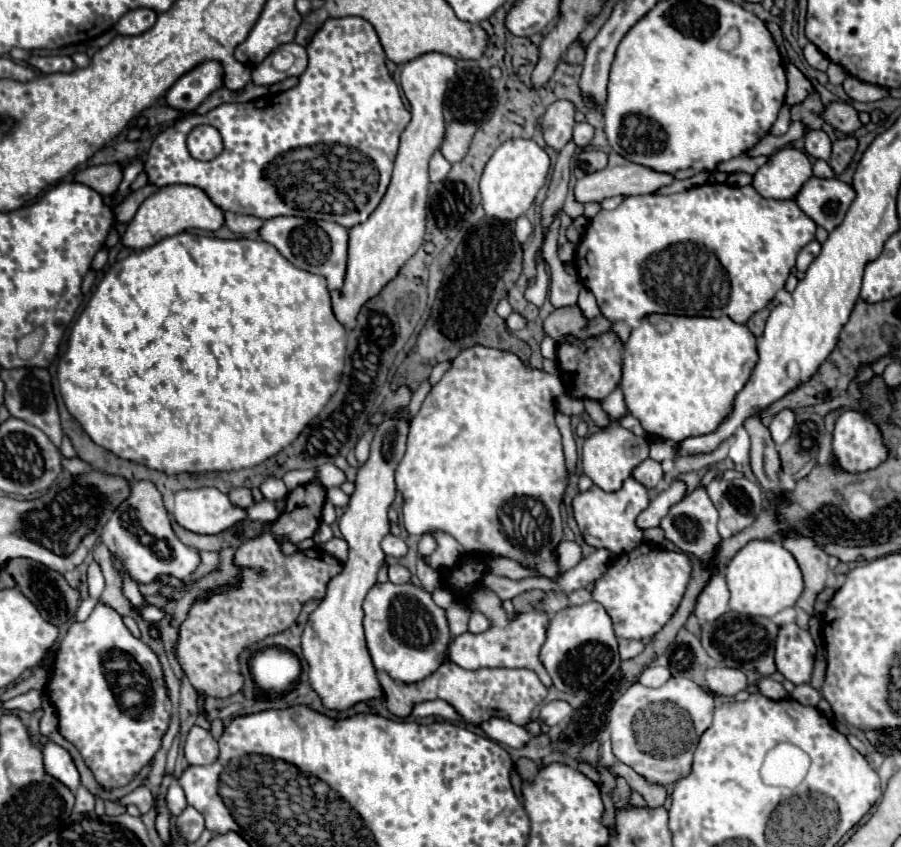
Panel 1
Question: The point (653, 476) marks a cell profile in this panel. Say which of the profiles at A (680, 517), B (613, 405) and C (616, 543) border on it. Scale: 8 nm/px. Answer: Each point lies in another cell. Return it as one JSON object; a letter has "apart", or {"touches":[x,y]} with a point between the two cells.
{"A":"apart","B":"apart","C":{"touches":[642,484]}}

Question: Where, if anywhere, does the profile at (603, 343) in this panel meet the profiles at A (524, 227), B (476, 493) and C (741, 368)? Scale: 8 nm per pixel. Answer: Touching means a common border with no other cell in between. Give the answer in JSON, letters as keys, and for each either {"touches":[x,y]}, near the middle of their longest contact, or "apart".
{"A":"apart","B":{"touches":[562,381]},"C":{"touches":[621,364]}}

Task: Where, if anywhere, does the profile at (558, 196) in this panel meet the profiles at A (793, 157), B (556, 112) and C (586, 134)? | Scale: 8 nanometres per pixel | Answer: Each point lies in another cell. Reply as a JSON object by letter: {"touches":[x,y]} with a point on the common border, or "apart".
{"A":"apart","B":{"touches":[564,145]},"C":{"touches":[576,143]}}

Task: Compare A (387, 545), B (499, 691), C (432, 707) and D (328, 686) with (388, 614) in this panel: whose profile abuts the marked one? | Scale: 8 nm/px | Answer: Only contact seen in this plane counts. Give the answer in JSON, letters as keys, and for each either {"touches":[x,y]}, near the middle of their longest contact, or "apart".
{"A":"apart","B":{"touches":[406,682]},"C":"apart","D":{"touches":[363,627]}}

